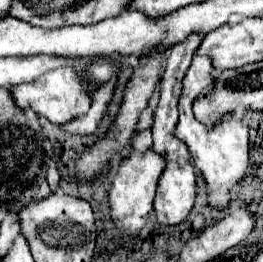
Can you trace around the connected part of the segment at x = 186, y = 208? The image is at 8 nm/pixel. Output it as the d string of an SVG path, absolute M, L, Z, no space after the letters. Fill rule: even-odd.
M190 34L190 38L182 40L178 46L174 46L174 50L170 50L168 62L166 62L166 70L160 78L160 100L158 106L154 110L154 122L152 122L152 150L156 154L162 154L166 160L166 168L160 176L158 182L158 190L156 190L156 200L154 200L154 212L160 224L180 224L188 218L192 206L194 206L194 198L196 198L196 174L194 174L194 166L190 162L190 154L186 150L186 144L182 140L178 140L174 136L174 128L178 122L178 98L180 98L180 90L182 90L182 78L192 62L192 56L196 52L196 46L202 42L204 34Z

